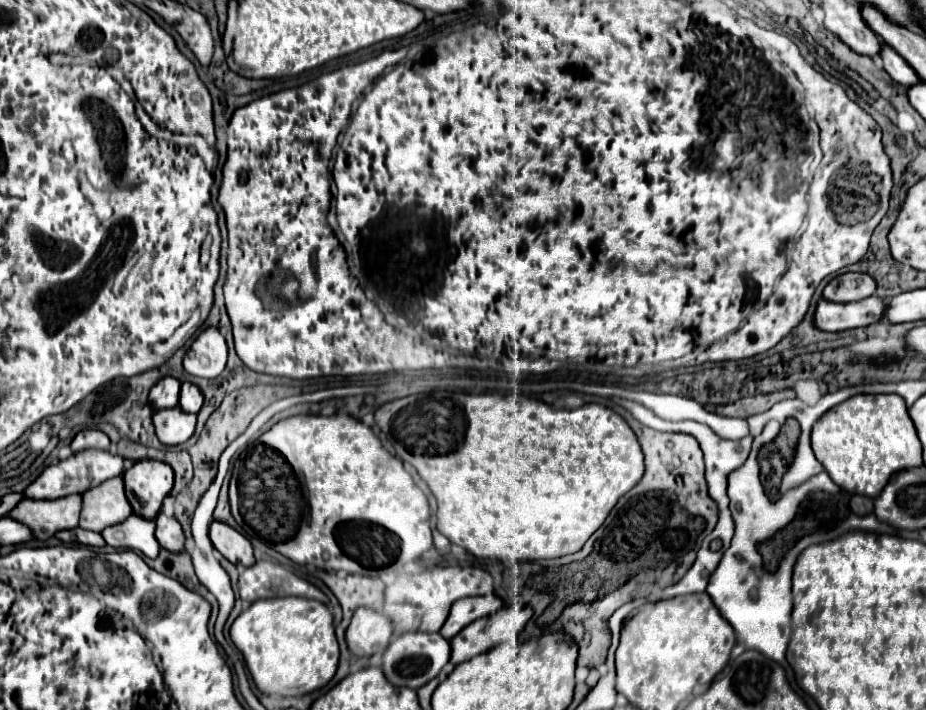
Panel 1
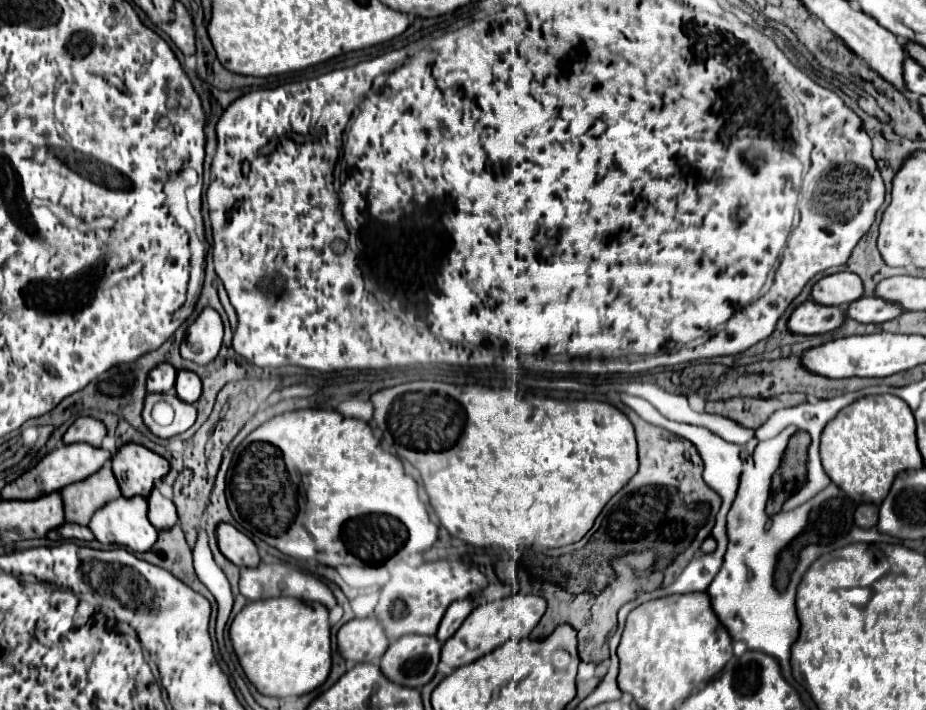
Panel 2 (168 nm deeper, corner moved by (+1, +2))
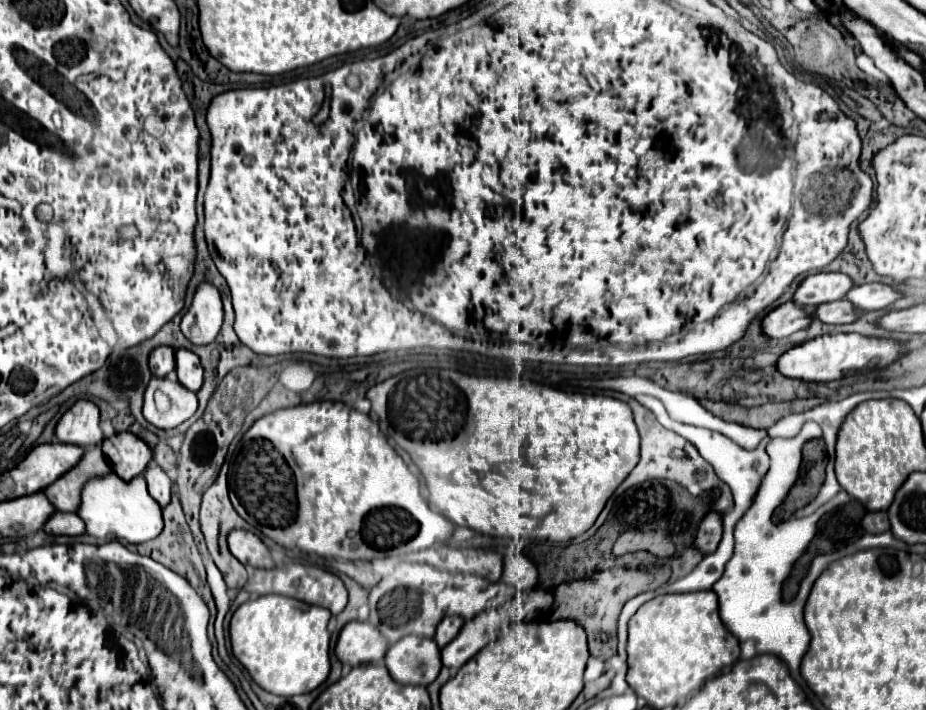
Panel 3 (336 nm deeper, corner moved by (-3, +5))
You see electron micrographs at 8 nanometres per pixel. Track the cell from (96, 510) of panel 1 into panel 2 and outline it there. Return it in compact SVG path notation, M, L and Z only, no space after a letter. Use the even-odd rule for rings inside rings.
M104 464L98 472L94 472L94 476L90 476L90 480L70 484L70 488L62 488L60 494L66 522L88 526L90 516L98 508L102 508L112 498L120 498L120 488L110 464Z

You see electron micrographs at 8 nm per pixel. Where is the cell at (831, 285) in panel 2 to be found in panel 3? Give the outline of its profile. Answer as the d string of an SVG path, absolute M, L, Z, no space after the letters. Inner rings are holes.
M846 273L808 275L798 287L794 295L794 303L800 307L810 307L810 305L838 301L838 299L844 299L852 287L854 283Z

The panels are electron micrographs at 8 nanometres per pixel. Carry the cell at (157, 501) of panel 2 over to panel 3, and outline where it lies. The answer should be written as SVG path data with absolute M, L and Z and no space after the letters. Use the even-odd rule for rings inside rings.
M150 465L144 473L144 479L148 481L148 491L150 495L158 501L158 505L164 509L170 503L172 497L172 481L170 477L158 467L158 465Z

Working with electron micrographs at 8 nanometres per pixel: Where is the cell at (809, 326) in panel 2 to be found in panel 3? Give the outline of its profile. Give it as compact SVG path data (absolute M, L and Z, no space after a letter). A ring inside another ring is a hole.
M788 301L780 307L776 307L766 319L764 319L764 333L772 339L780 337L790 337L792 333L800 329L808 329L814 317L810 315L808 309L798 307L794 301Z

